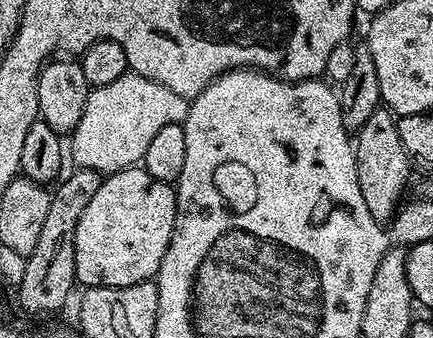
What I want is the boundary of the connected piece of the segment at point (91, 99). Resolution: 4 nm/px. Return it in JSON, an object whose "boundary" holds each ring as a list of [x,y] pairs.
{"boundary":[[[130,70],[125,75],[115,78],[115,82],[107,82],[105,86],[90,91],[87,102],[83,106],[83,116],[71,134],[73,140],[73,164],[79,168],[90,168],[102,174],[121,172],[125,168],[140,165],[147,154],[147,146],[151,146],[151,138],[163,130],[168,124],[180,124],[187,118],[190,101],[186,97],[175,94],[175,90],[167,90],[154,80],[148,80]]]}

